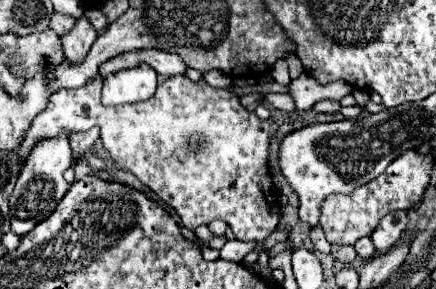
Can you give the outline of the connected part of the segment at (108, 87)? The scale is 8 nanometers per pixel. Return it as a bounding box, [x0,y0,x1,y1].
[103,64,157,104]

